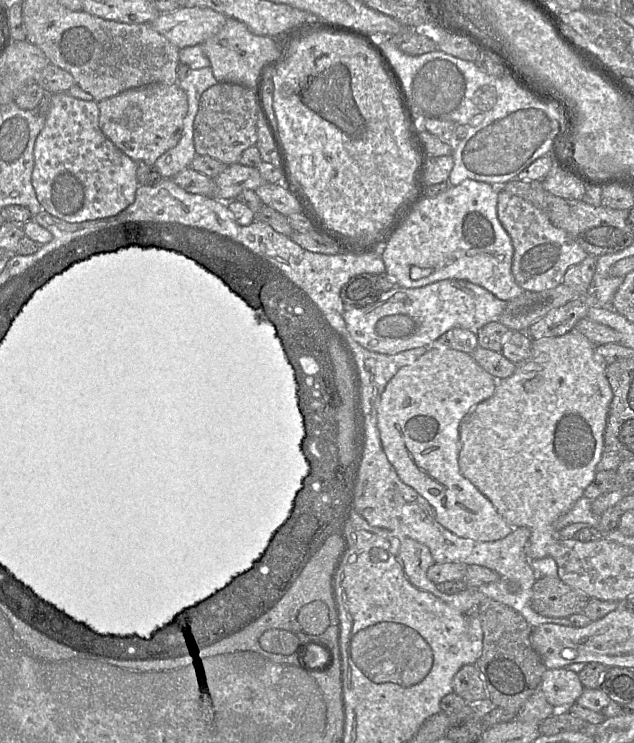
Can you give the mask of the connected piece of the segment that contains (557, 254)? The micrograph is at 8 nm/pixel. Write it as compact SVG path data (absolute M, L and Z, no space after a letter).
M505 190L498 193L497 217L513 245L513 278L526 292L541 292L557 287L562 284L568 268L581 263L588 256L567 232L554 226L541 210Z

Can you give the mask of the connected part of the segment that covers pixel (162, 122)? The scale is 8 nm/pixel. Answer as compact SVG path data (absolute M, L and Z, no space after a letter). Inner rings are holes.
M177 83L149 84L99 101L98 107L99 126L104 135L133 161L154 165L161 155L178 144L188 102Z

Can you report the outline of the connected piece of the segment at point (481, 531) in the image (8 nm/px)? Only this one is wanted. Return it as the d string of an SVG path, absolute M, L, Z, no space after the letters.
M433 345L414 363L402 367L387 383L380 399L377 426L384 452L399 478L417 491L433 507L438 522L462 538L479 542L500 540L513 527L498 513L459 469L459 427L464 416L478 403L490 398L498 379L486 372L468 353Z

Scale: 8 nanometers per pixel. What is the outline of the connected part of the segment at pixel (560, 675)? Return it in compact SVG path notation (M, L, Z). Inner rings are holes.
M566 668L547 669L542 676L539 689L546 700L557 710L567 709L576 703L584 686L578 674Z

